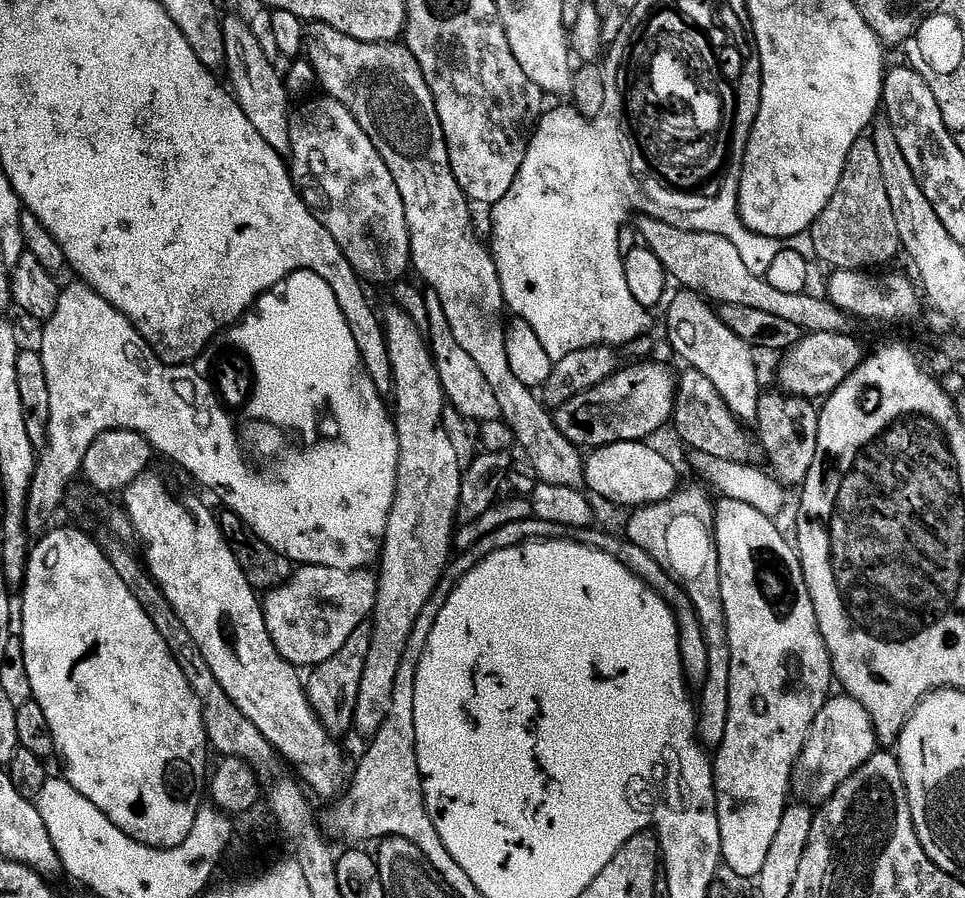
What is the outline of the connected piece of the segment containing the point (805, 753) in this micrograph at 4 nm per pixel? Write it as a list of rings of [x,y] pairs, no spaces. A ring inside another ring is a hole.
[[[833,695],[818,710],[818,718],[814,718],[800,757],[792,767],[791,795],[808,804],[831,801],[835,797],[832,795],[839,793],[844,783],[878,751],[876,731],[866,708],[853,696],[839,695]]]

